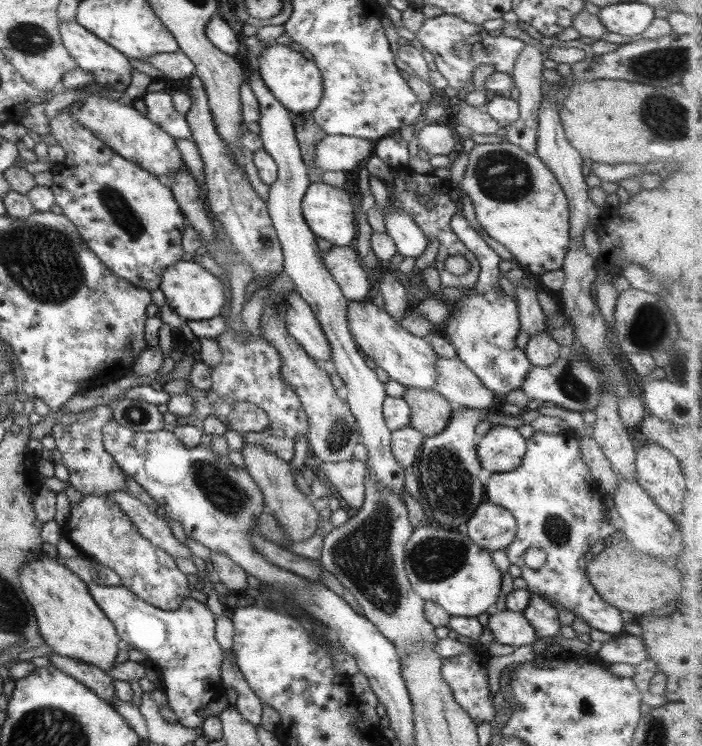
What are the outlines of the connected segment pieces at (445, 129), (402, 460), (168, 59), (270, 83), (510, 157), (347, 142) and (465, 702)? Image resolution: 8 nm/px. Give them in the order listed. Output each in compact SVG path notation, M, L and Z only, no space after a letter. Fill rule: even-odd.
M434 122L425 125L419 130L419 148L429 155L455 156L458 152L459 136L455 134L448 124Z
M410 426L391 431L392 439L390 440L390 449L392 456L396 458L396 462L409 470L416 460L416 452L422 446L425 437L420 434L420 431L414 430Z
M180 50L171 53L161 52L143 61L158 68L160 70L158 76L162 76L163 80L194 77L195 64Z
M272 42L257 56L255 64L266 88L282 103L290 113L312 112L323 98L323 80L319 66L306 59L302 53L294 51L290 45Z
M510 141L501 143L475 143L469 153L469 163L460 183L454 189L464 192L475 206L475 214L484 232L506 247L514 256L518 267L532 277L563 267L563 260L571 242L569 202L552 171L538 158L528 154Z
M326 135L315 148L313 166L322 173L351 171L366 156L372 156L374 142L346 135Z
M477 649L475 653L465 653L454 657L445 658L441 664L441 673L446 684L451 688L454 698L459 706L478 725L480 722L492 722L498 714L493 707L492 700L488 695L488 660L490 657L481 655Z

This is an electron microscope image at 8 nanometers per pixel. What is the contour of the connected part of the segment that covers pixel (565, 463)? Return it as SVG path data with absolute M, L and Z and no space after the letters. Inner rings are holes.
M534 431L531 439L527 440L527 452L521 466L508 473L492 473L484 491L487 501L510 511L517 520L515 539L505 548L505 552L510 563L522 570L521 577L528 583L529 592L539 594L556 610L567 608L576 616L581 616L591 629L611 635L622 633L624 621L620 615L621 611L604 602L587 576L586 554L591 551L596 542L604 541L608 536L615 534L616 524L608 515L603 502L605 495L600 489L597 478L590 474L588 464L582 458L578 437L568 431L560 434ZM530 546L537 546L546 551L546 565L540 571L530 571L530 568L524 564L524 560L520 558Z

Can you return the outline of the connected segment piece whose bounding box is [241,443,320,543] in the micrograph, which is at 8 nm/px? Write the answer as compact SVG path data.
M244 443L241 453L244 457L243 468L258 485L264 496L267 511L282 525L289 542L302 542L314 536L319 528L319 512L313 507L313 499L305 496L298 489L294 482L295 470L289 466L288 462L280 460L278 456L268 452L268 449L256 444Z

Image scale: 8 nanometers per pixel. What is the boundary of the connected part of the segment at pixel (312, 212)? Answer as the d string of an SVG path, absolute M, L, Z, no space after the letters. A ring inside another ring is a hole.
M324 182L311 183L301 202L301 211L310 231L318 238L324 238L333 246L345 247L357 236L356 213L350 196L344 188L336 188Z

